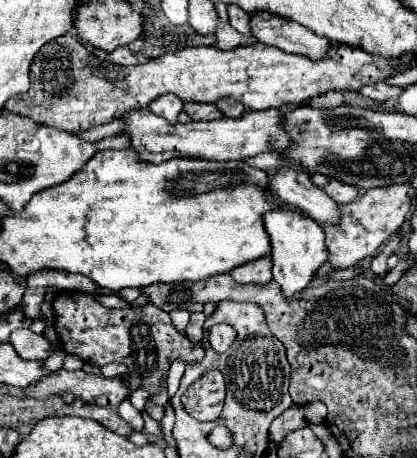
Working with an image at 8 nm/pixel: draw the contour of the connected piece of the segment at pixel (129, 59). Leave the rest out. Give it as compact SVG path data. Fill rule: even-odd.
M117 47L115 51L111 53L105 53L105 51L95 51L95 57L101 57L101 59L107 59L109 63L115 63L115 65L137 65L137 57L131 55L129 47Z

